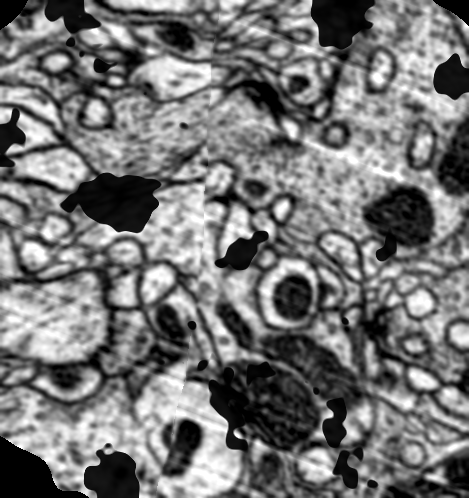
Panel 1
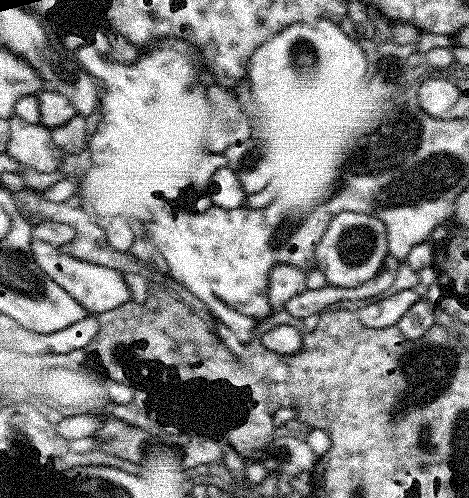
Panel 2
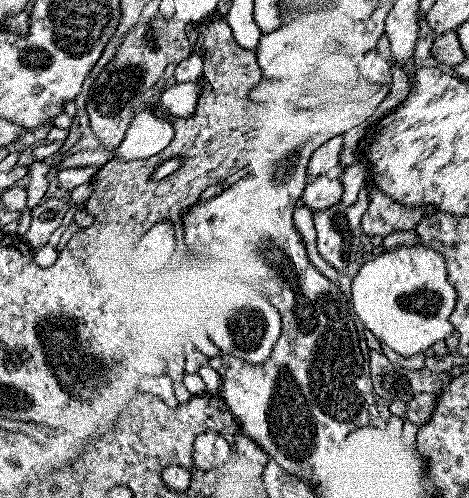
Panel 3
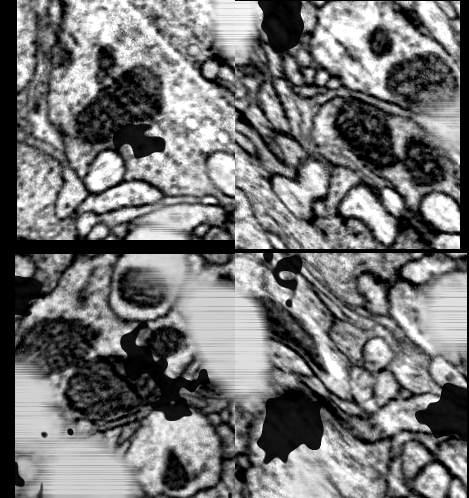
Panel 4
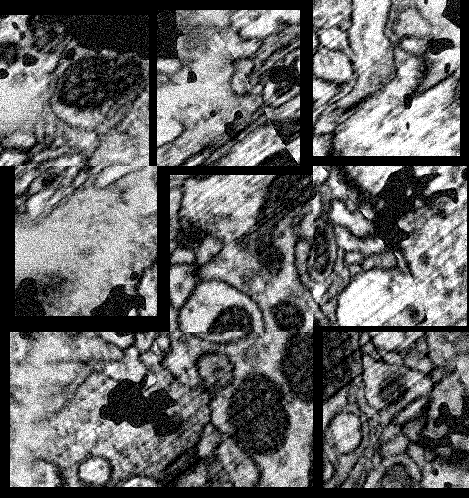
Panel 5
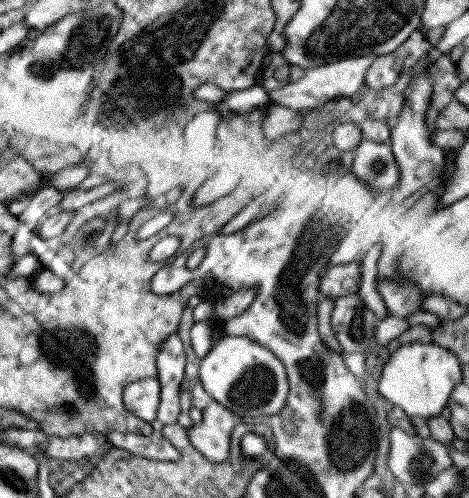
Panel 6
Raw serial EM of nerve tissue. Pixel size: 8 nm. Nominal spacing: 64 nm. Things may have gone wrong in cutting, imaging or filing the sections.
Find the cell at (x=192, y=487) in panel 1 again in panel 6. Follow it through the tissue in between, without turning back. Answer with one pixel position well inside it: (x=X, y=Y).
(x=419, y=378)

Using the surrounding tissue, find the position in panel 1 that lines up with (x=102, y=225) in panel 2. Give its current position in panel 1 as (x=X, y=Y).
(x=34, y=228)

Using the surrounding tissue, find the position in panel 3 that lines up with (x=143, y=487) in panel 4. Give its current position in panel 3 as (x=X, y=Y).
(x=430, y=337)

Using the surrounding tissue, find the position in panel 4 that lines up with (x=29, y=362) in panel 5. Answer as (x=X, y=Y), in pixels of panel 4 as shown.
(x=78, y=87)

